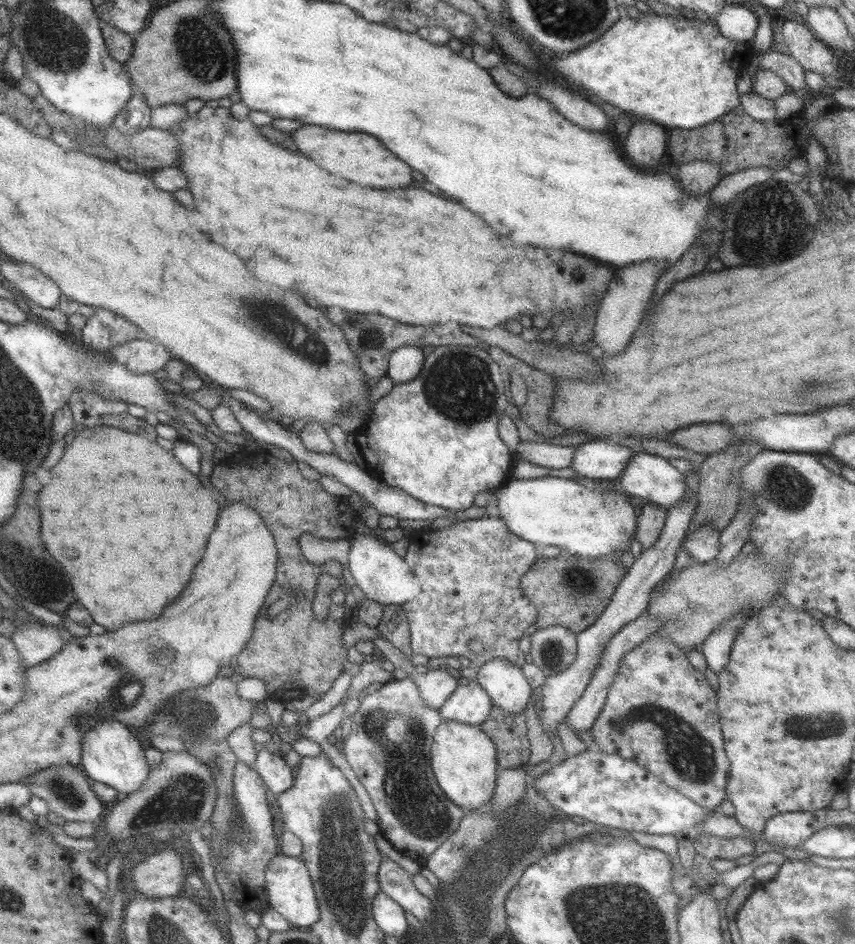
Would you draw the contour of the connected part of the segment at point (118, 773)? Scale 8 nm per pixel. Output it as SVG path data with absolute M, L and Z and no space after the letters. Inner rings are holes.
M103 719L89 727L80 741L79 767L90 781L113 788L120 797L138 791L147 779L150 769L144 758L144 749L129 728L115 719Z

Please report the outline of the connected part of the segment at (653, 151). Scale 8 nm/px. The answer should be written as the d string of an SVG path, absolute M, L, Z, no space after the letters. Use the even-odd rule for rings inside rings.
M636 120L630 126L625 140L620 142L623 156L641 169L656 168L667 144L665 132L661 125Z

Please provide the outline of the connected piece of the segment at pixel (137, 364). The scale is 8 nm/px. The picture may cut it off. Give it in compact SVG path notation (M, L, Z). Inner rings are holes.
M146 337L117 345L110 352L117 364L125 366L133 374L154 373L165 368L167 361L173 358L167 348Z

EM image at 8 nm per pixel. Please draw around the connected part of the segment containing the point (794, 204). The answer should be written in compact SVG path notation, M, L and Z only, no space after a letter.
M769 178L752 184L723 209L723 240L717 258L725 266L755 266L757 256L761 266L781 262L811 240L820 211L811 195L797 183Z

